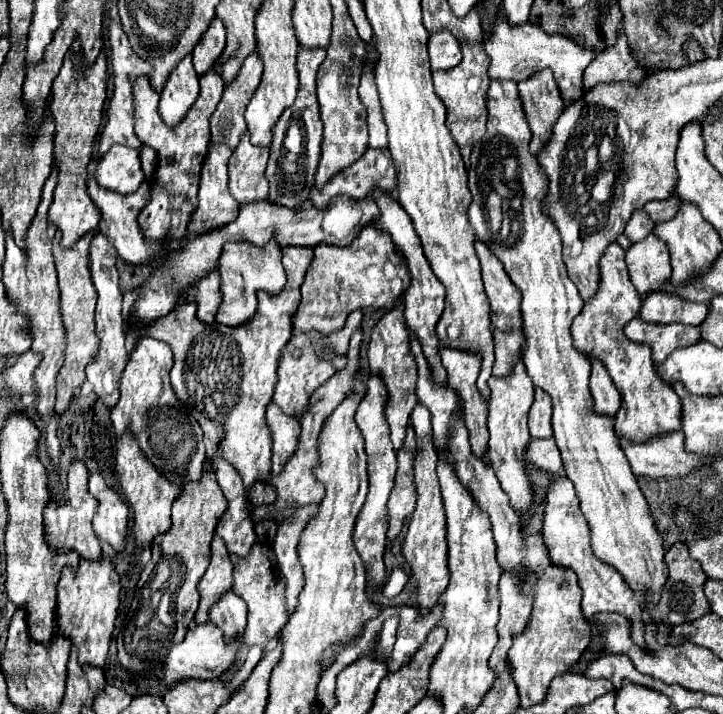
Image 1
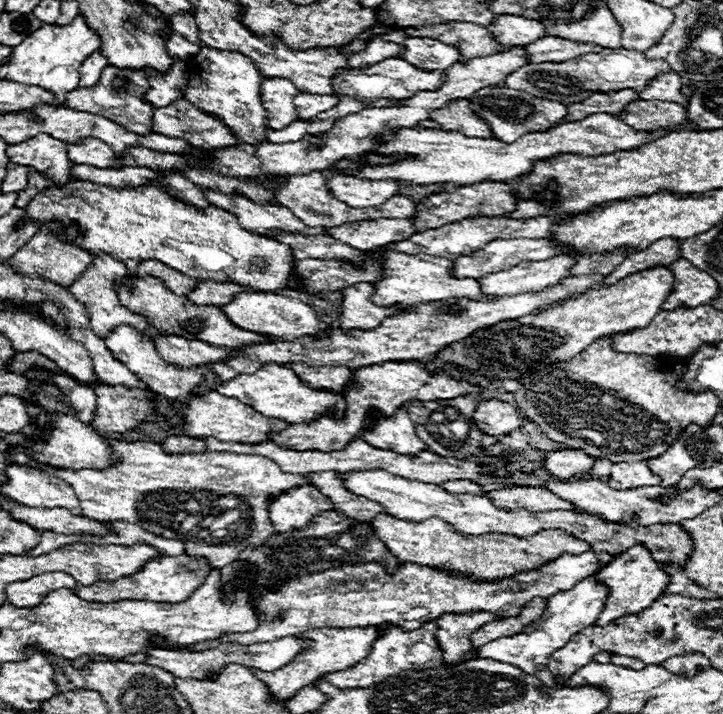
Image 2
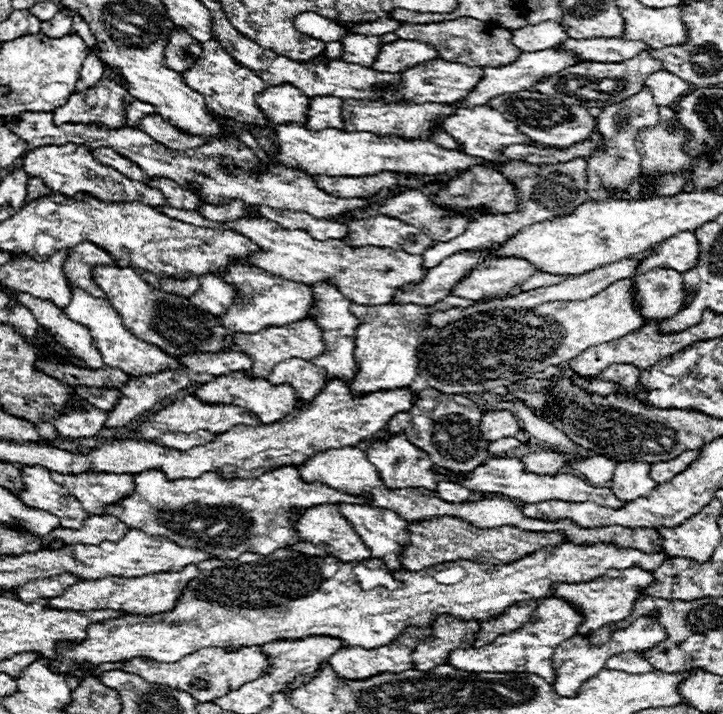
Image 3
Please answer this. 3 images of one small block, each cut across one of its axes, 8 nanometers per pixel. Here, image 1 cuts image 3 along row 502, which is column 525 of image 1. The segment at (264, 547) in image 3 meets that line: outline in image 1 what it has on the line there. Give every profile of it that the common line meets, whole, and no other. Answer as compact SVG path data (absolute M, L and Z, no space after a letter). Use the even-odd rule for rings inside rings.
M500 82L510 88L498 88L494 94L490 90L488 100L488 122L486 122L486 138L482 138L470 156L470 168L468 168L468 188L472 192L472 202L468 208L470 226L474 228L474 234L480 242L484 242L490 252L504 264L504 270L508 272L510 280L520 288L522 292L522 318L524 318L524 336L526 336L526 348L524 348L524 366L534 382L534 386L542 388L550 394L554 414L552 414L552 428L554 428L554 440L560 448L562 460L564 460L564 472L570 482L574 482L576 494L580 498L580 510L586 516L590 530L592 530L592 550L598 560L606 562L608 566L616 568L624 582L634 590L642 594L644 602L658 604L662 596L662 588L668 580L668 568L664 562L664 540L656 530L656 522L650 514L648 502L642 496L636 476L632 474L632 468L622 452L622 446L618 442L618 436L614 432L614 418L598 414L594 410L594 398L588 388L592 362L586 354L574 348L570 324L580 314L584 300L578 294L578 288L572 284L572 280L566 274L566 266L562 262L562 244L556 224L542 212L542 200L548 192L548 176L540 168L538 160L528 152L528 144L532 138L532 132L528 128L522 102L518 98L518 90L514 82ZM496 192L502 198L502 228L500 232L490 230L488 222L488 208L486 198L488 194Z

